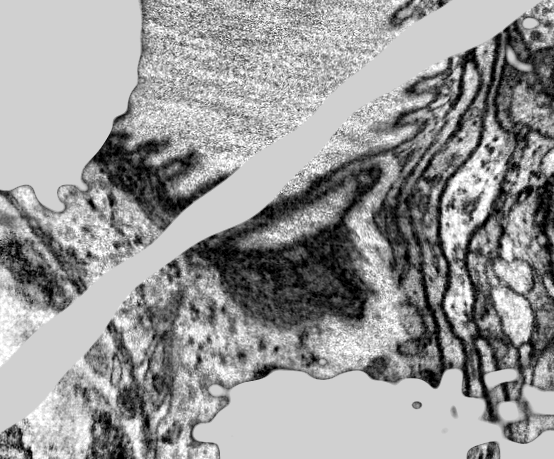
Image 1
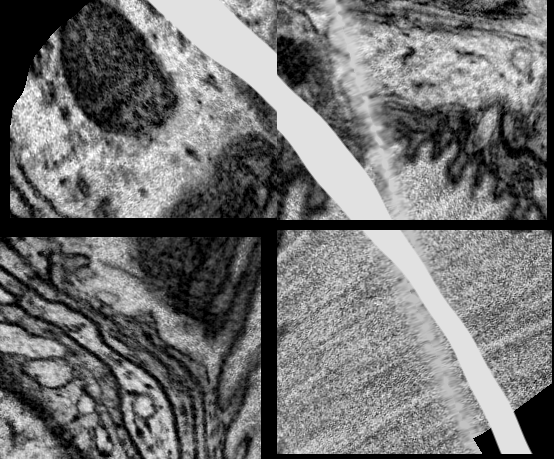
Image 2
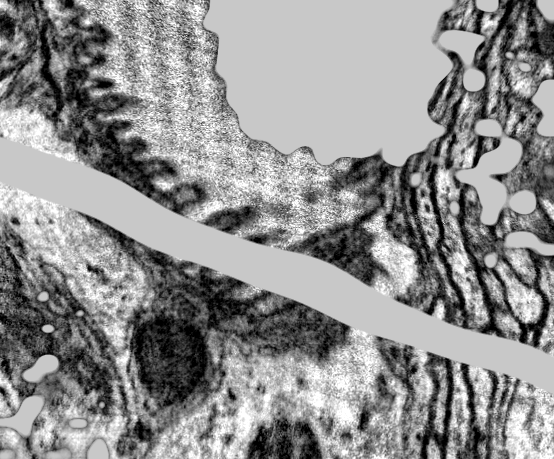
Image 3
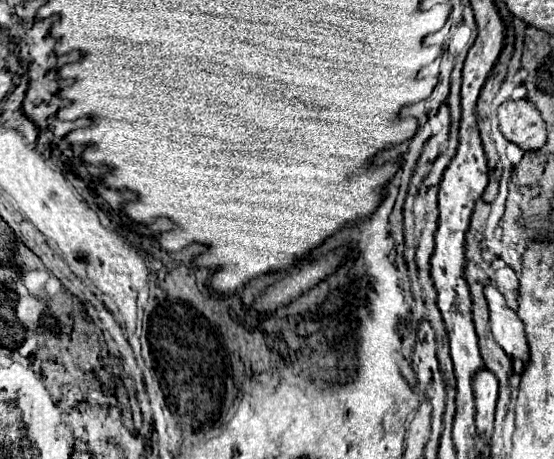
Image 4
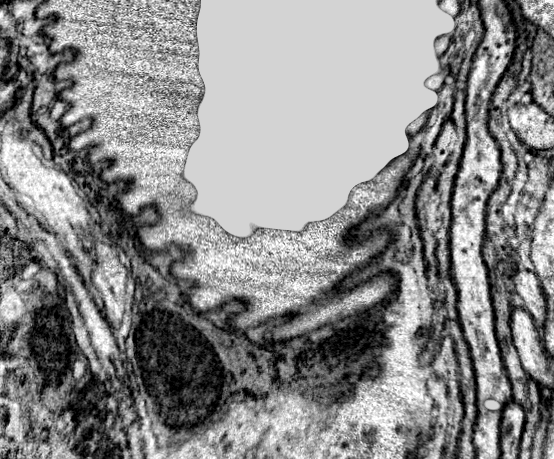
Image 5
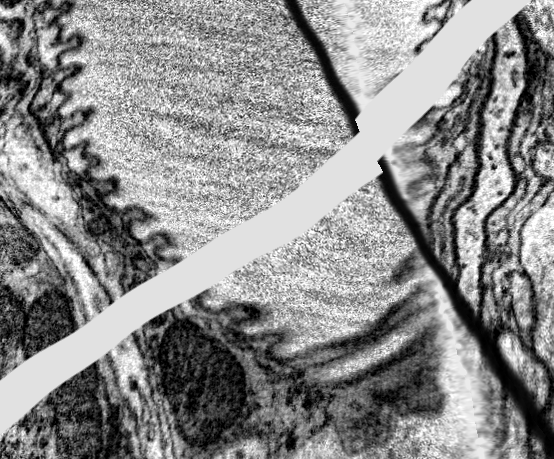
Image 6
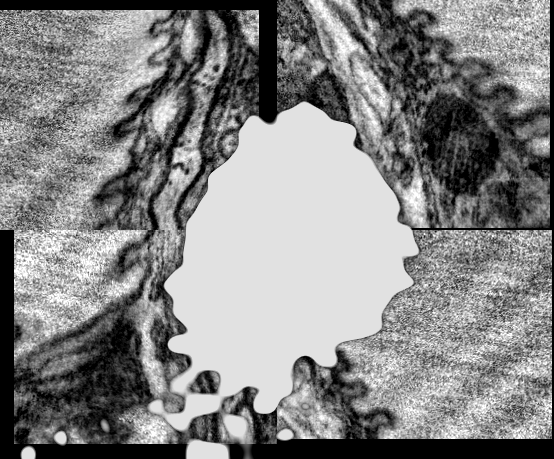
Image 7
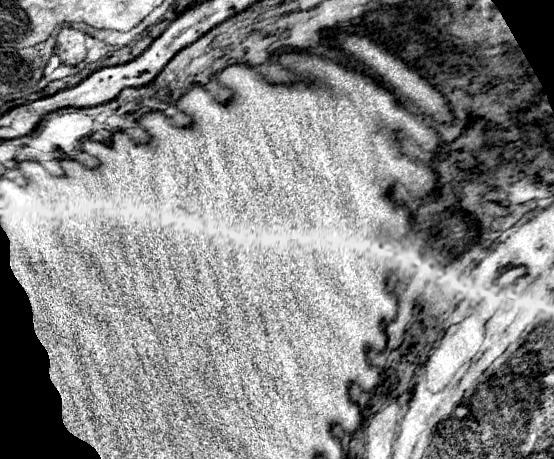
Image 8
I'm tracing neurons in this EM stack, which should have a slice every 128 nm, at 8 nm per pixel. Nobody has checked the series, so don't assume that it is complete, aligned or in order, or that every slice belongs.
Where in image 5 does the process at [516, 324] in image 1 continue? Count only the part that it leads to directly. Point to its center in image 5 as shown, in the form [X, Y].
[537, 363]

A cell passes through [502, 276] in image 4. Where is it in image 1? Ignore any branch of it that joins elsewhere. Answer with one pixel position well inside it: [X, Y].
[518, 275]

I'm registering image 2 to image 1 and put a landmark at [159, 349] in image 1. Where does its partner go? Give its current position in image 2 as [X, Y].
[316, 47]

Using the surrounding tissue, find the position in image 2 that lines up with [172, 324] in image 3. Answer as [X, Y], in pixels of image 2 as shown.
[306, 87]

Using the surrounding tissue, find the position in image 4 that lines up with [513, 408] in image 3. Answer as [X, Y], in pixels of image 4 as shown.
[515, 410]

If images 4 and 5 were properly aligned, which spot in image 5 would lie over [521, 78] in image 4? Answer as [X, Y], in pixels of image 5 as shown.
[529, 75]

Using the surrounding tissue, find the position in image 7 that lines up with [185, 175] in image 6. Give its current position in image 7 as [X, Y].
[450, 382]

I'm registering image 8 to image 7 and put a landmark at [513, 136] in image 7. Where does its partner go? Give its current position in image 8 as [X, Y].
[412, 192]

